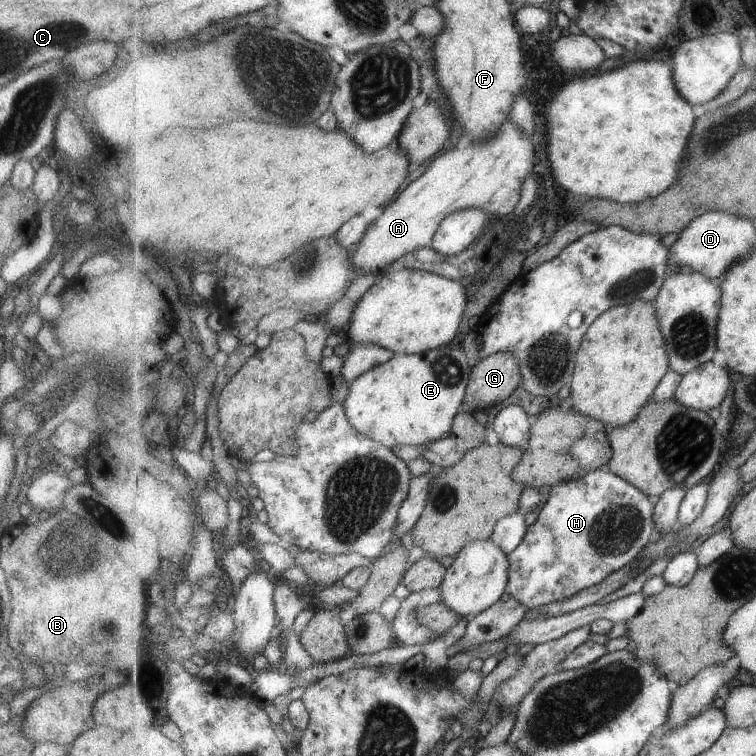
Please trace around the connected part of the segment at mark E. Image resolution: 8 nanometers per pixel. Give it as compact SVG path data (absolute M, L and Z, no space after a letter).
M446 344L421 354L396 354L388 363L377 365L349 385L344 400L349 422L363 436L392 449L405 445L425 446L452 433L455 417L461 412L472 374L469 358L458 344Z

